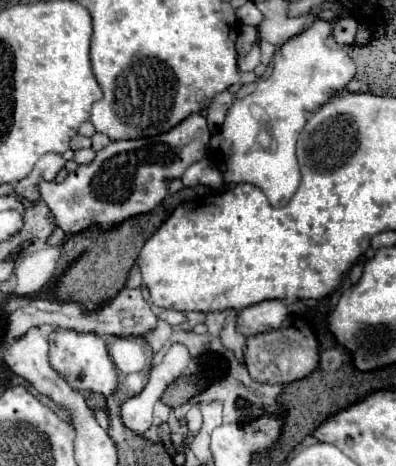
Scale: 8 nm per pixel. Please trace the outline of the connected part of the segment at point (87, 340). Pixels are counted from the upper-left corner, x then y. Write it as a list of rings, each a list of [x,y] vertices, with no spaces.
[[[52,330],[48,336],[50,342],[50,366],[60,370],[60,376],[72,388],[90,388],[92,392],[110,396],[118,386],[118,372],[114,362],[108,356],[104,338],[94,332],[76,332],[76,330]]]

